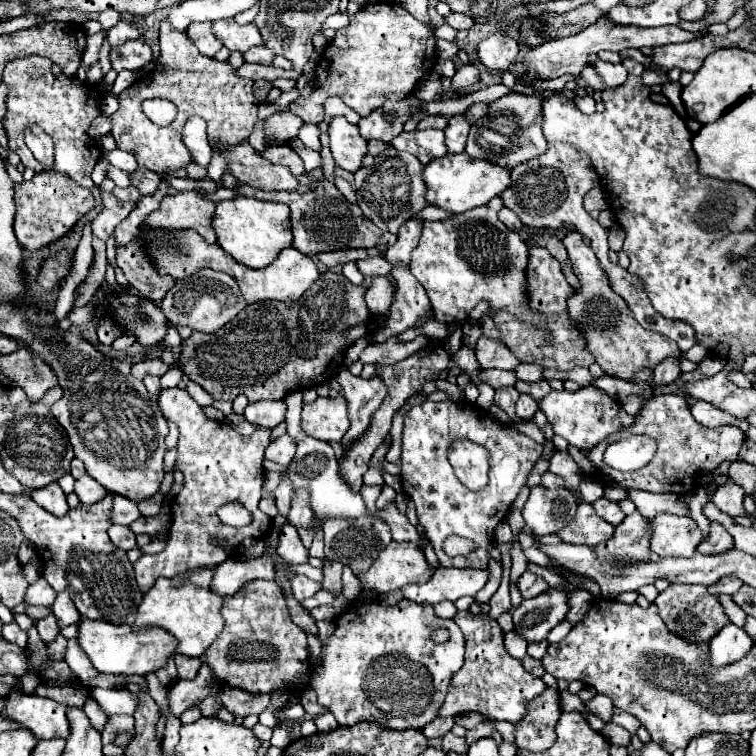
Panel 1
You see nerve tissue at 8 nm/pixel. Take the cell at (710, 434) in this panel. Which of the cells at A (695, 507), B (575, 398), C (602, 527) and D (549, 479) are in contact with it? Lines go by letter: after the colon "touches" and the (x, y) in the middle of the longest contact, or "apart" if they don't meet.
A: touches (691, 491)
B: touches (605, 438)
C: apart
D: apart

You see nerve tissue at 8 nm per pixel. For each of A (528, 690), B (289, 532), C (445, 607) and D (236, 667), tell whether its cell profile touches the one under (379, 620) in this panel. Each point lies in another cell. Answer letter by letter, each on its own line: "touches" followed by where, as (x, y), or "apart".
A: touches (459, 668)
B: apart
C: touches (439, 616)
D: touches (311, 675)

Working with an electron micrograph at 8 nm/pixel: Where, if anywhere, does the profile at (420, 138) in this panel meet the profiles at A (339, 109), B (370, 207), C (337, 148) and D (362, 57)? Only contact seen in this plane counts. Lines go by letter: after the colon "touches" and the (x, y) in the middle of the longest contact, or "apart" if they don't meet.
A: apart
B: touches (408, 152)
C: apart
D: apart

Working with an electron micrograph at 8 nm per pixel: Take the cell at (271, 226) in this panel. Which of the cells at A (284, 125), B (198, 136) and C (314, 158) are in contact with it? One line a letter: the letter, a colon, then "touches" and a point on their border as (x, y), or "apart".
A: apart
B: apart
C: apart

